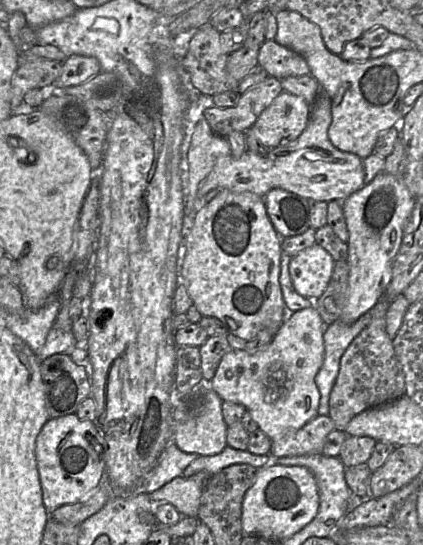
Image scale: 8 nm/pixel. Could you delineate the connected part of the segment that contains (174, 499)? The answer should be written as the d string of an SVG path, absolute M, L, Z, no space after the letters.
M199 472L189 477L179 476L148 493L152 501L168 502L182 517L198 517L199 504L205 485L210 478L208 473Z

